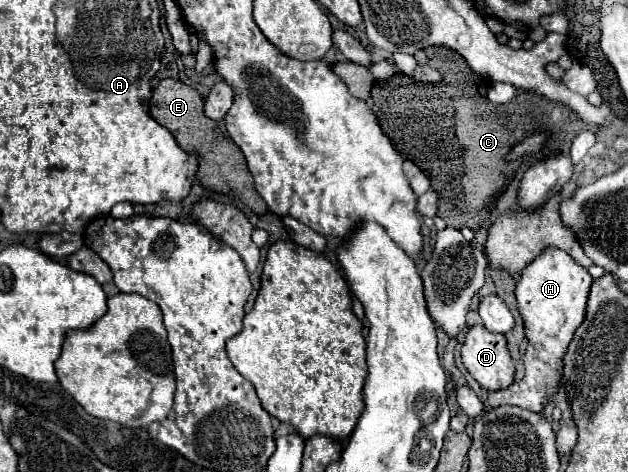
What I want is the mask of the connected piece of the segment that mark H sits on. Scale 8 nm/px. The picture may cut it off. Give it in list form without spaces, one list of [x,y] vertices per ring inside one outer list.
[[[546,248],[532,264],[528,264],[520,272],[516,284],[516,308],[524,320],[524,332],[528,338],[528,348],[522,358],[526,374],[520,382],[514,382],[510,388],[490,392],[488,404],[492,408],[510,404],[542,414],[552,396],[558,394],[562,382],[562,356],[566,354],[566,348],[574,338],[574,332],[586,316],[590,286],[592,276],[588,274],[588,270],[576,264],[564,250],[558,248]]]

